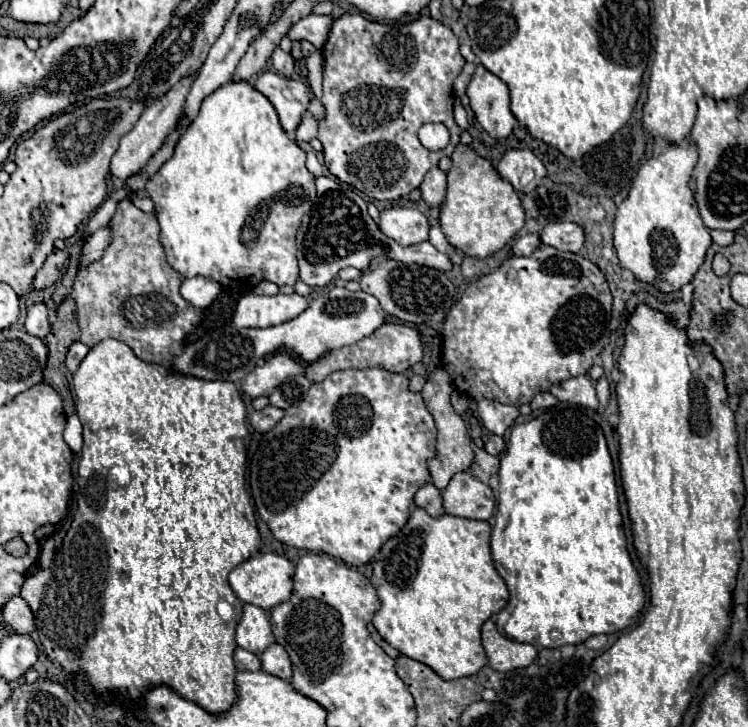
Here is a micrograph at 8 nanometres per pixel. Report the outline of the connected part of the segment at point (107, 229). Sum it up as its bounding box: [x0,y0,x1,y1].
[80,224,112,268]

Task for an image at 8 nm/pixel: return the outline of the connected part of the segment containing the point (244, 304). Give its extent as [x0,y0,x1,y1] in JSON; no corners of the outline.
[232,292,308,328]

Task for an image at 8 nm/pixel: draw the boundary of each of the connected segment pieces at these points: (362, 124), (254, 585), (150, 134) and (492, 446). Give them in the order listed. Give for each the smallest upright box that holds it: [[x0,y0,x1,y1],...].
[[318,14,464,200],[228,554,294,610],[110,78,194,180],[484,434,504,456]]

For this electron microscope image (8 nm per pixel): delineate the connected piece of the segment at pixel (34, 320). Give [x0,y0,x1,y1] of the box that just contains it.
[24,302,50,338]

